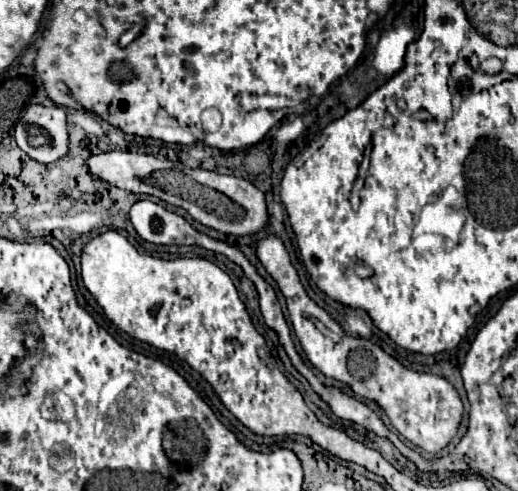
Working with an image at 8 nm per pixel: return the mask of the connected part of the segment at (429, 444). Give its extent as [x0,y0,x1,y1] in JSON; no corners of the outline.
[256,235,464,453]

